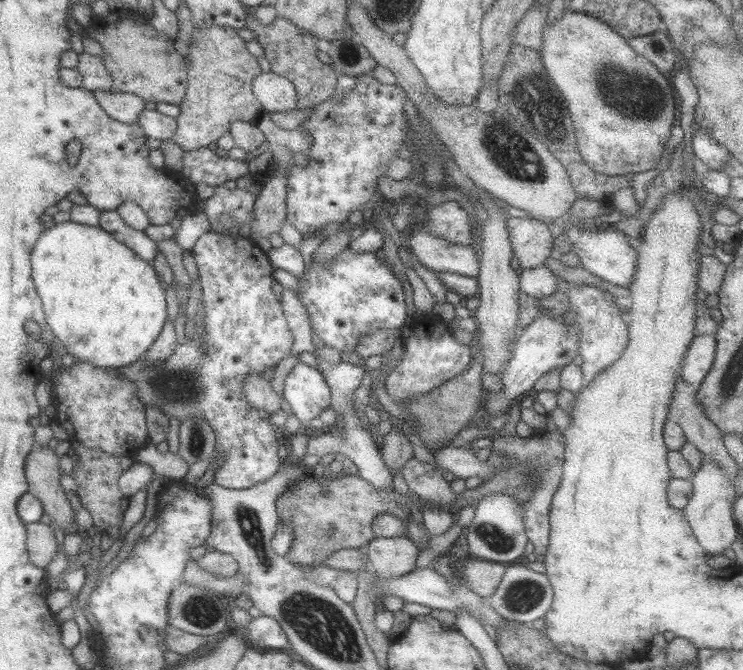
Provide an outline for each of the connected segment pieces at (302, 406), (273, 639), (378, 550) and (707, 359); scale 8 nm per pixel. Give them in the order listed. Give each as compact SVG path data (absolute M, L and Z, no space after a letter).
M301 361L285 378L283 398L289 402L294 416L304 427L309 426L314 418L319 417L322 410L331 406L331 390L324 375L316 367L303 364Z
M258 616L248 624L248 639L256 648L268 650L281 650L289 648L289 640L280 624L270 616Z
M405 536L375 537L367 548L369 564L380 578L400 578L414 572L421 554L416 543Z
M714 334L694 336L689 347L684 354L684 363L681 364L681 377L696 392L708 371L713 368L716 337Z

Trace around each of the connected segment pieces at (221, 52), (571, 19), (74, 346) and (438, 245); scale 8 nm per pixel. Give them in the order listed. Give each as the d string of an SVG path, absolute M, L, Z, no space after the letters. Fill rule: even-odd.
M218 25L194 27L188 58L191 60L187 71L189 93L179 106L178 128L171 140L190 153L218 142L236 121L256 123L264 108L252 93L252 82L262 74L262 68L257 57L248 52L238 29Z
M566 9L563 15L552 22L551 25L547 25L543 32L543 46L540 49L541 57L544 63L544 68L548 71L548 76L552 78L552 82L560 94L564 98L569 114L574 120L574 128L576 128L576 142L578 152L585 160L586 164L600 174L607 174L608 176L620 176L626 174L634 174L637 172L644 172L647 170L656 169L659 166L662 154L664 154L664 148L666 148L666 142L670 140L672 136L672 128L674 128L674 122L676 122L676 100L674 100L674 92L672 92L672 86L668 83L665 76L652 65L645 56L638 54L627 41L626 38L620 36L618 32L612 30L611 26L608 26L603 20L598 20L593 16L582 14L581 12L572 12Z
M62 222L50 227L37 238L36 244L31 252L31 269L32 278L36 285L36 290L43 302L43 309L47 323L55 334L58 343L61 344L65 353L75 357L76 360L89 362L97 367L114 367L130 364L136 360L142 359L148 348L159 336L160 331L164 328L164 323L167 321L166 313L166 286L162 286L162 282L158 279L158 273L150 262L140 258L133 250L130 250L123 242L116 240L109 232L106 232L99 226L86 226L86 224L78 224L76 222Z
M418 229L416 234L412 234L408 248L431 271L446 271L476 278L479 275L481 265L476 245L448 242L427 230Z

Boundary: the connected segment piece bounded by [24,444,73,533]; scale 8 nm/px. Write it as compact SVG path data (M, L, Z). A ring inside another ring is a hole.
M36 444L25 458L24 472L28 483L28 493L33 494L43 504L43 509L54 522L54 526L58 526L65 533L65 529L69 527L73 521L72 507L70 501L66 498L66 491L61 485L60 466L58 464L59 455L55 449L51 449L48 445Z

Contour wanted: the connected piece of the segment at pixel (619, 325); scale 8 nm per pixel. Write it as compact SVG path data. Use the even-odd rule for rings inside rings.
M585 284L572 285L568 294L569 310L577 314L574 325L578 327L580 333L578 356L581 356L584 361L581 365L584 385L589 386L601 372L610 368L624 355L624 350L629 343L628 319L622 316L614 296L601 288Z

